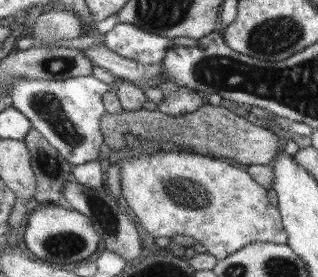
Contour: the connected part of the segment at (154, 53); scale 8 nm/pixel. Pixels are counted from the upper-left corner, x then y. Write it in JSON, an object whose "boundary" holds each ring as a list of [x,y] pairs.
{"boundary":[[[116,23],[102,38],[103,45],[119,56],[141,65],[162,63],[171,47],[171,40],[149,34],[138,27]]]}

